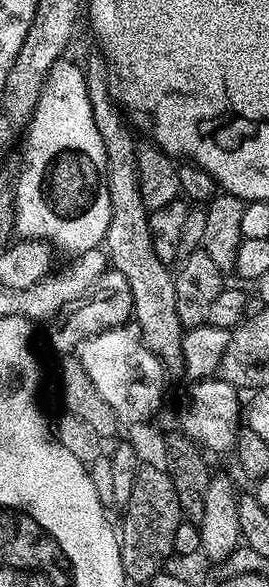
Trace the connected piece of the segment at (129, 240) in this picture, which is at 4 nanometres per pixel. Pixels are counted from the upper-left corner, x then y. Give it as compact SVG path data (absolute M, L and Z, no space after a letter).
M100 58L97 59L91 60L88 65L86 63L85 74L94 121L104 142L105 186L112 207L112 217L104 240L105 251L112 268L127 277L131 287L133 319L140 329L144 344L155 353L170 374L179 375L184 372L182 341L185 327L177 313L174 276L168 264L159 260L154 242L151 241L149 211L137 189L136 136L133 137L134 132L124 112L114 101L110 84L109 87L107 85L106 64Z

